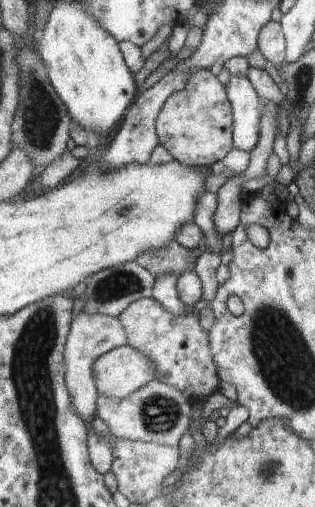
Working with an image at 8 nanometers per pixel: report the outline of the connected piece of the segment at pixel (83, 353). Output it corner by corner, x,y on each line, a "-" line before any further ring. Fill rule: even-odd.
81,310
70,324
69,338
66,340
66,386
70,391
71,404
79,418
90,424
97,414
98,388
94,383
94,365
106,352
127,345
125,326
118,317
105,314
89,314

